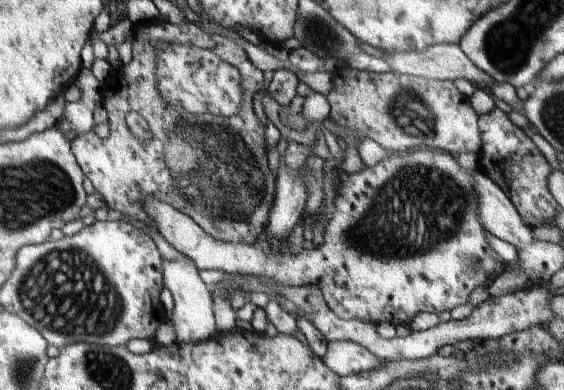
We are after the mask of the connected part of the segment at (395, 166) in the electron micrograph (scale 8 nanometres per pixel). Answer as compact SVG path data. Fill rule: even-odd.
M420 148L402 153L391 153L390 158L386 158L374 164L374 166L366 167L360 173L349 175L346 182L346 188L343 195L338 195L338 201L334 202L336 209L332 218L329 220L325 241L312 251L304 250L296 256L290 254L288 248L284 248L279 252L271 251L264 246L257 244L230 243L220 239L215 239L210 235L198 222L190 215L174 208L170 203L162 202L161 199L147 198L146 210L149 217L153 221L155 228L178 252L182 252L184 256L191 258L199 269L224 270L232 275L256 275L264 276L268 279L273 278L280 284L285 284L288 288L300 287L304 285L319 286L324 295L326 304L334 311L334 314L341 316L343 319L358 319L359 321L390 322L394 326L400 323L398 320L398 312L406 314L406 316L417 316L421 313L438 313L441 310L452 310L456 306L462 306L468 302L468 294L478 288L478 286L490 287L497 276L504 272L506 266L500 263L498 254L490 247L486 236L484 235L485 227L480 221L480 195L476 190L476 176L470 170L465 170L458 164L456 156L438 149Z

